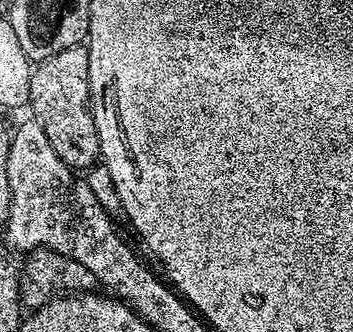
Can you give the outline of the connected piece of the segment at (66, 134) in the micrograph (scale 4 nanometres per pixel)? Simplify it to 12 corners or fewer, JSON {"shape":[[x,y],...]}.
{"shape":[[67,46],[30,71],[28,107],[68,168],[101,147],[89,49]]}

